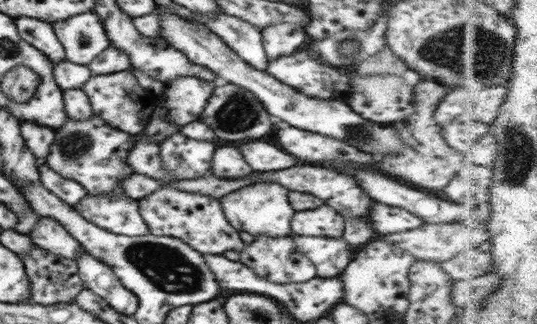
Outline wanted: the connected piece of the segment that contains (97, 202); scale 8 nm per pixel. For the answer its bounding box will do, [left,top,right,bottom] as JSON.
[74,193,150,237]

